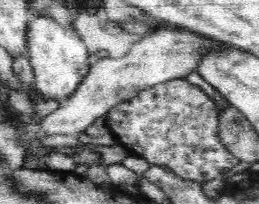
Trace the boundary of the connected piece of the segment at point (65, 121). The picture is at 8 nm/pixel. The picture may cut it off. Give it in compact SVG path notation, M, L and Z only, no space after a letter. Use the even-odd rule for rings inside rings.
M184 28L157 29L150 37L134 43L128 55L116 59L109 57L90 64L90 71L86 73L86 77L82 78L78 89L59 102L59 108L33 126L25 123L20 125L22 144L27 149L33 140L41 141L48 135L77 137L78 134L85 132L96 119L106 116L113 107L134 97L142 89L164 81L186 78L190 73L194 73L199 65L202 65L206 53L222 49L221 45L221 42Z

